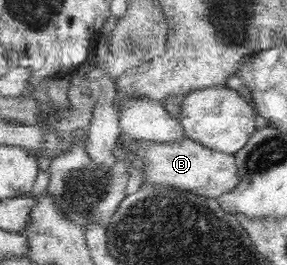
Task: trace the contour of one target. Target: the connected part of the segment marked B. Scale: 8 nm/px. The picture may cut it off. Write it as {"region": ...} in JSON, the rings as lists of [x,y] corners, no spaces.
{"region":[[[122,134],[117,142],[139,150],[141,158],[149,164],[144,174],[137,174],[133,166],[123,167],[128,173],[138,176],[143,184],[173,186],[218,199],[224,193],[234,192],[242,182],[235,154],[212,150],[192,139],[184,138],[182,142],[174,142],[175,144],[160,144],[136,141]]]}

